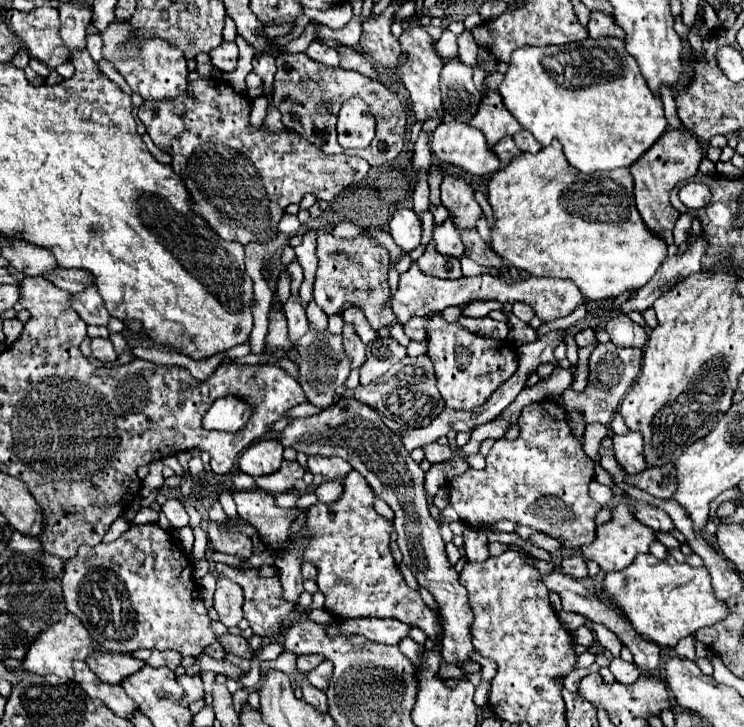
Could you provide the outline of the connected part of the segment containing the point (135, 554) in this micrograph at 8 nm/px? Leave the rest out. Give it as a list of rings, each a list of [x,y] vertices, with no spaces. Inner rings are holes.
[[[131,524],[131,528],[111,544],[81,546],[65,564],[61,584],[67,610],[83,622],[91,638],[105,652],[133,654],[139,648],[157,648],[177,650],[183,656],[199,656],[205,646],[215,642],[211,618],[199,598],[199,586],[193,580],[193,564],[159,524]]]

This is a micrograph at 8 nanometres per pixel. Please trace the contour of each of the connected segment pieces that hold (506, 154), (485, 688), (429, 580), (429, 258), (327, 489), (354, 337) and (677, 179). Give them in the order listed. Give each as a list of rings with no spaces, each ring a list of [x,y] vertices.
[[[505,136],[503,140],[499,140],[499,142],[493,146],[493,152],[499,156],[499,160],[501,160],[503,166],[509,164],[509,160],[511,160],[513,156],[521,154],[521,150],[515,146],[515,142],[513,142],[511,136]]]
[[[481,680],[480,684],[476,687],[474,702],[477,707],[483,707],[488,703],[490,688],[490,683],[485,680]]]
[[[341,398],[331,408],[291,420],[279,436],[285,448],[295,448],[307,456],[341,456],[347,460],[373,488],[375,496],[389,504],[395,512],[393,524],[397,530],[397,544],[403,552],[403,564],[415,574],[419,586],[427,588],[439,604],[439,614],[443,618],[443,658],[449,664],[467,660],[473,650],[471,644],[471,622],[473,612],[469,606],[467,590],[459,584],[459,572],[449,562],[445,552],[445,542],[439,534],[439,524],[429,514],[429,502],[423,488],[425,472],[409,456],[401,438],[383,422],[383,418],[371,406],[359,402],[357,398]]]
[[[433,242],[427,244],[425,252],[417,258],[419,268],[427,274],[427,276],[435,276],[435,278],[461,278],[461,266],[459,260],[455,256],[443,256],[433,248]]]
[[[323,482],[319,488],[315,488],[315,494],[319,502],[335,502],[341,498],[343,486],[341,482]]]
[[[351,324],[343,326],[343,344],[345,344],[345,352],[349,352],[349,356],[353,360],[353,368],[359,368],[365,362],[367,346],[361,342],[359,334],[355,332],[355,328]]]
[[[675,130],[675,132],[665,132],[661,136],[661,140],[657,140],[657,144],[653,144],[653,148],[647,152],[647,156],[637,160],[637,164],[633,164],[633,168],[629,168],[635,178],[637,210],[643,218],[645,226],[653,234],[659,234],[667,244],[673,242],[673,226],[675,226],[677,218],[681,216],[669,204],[669,194],[677,184],[695,176],[701,158],[703,158],[703,148],[701,148],[699,140],[687,130]]]

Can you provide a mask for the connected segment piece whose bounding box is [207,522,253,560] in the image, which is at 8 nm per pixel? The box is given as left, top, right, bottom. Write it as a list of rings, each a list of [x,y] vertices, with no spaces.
[[[209,522],[207,534],[209,534],[209,540],[213,544],[213,550],[217,550],[217,552],[233,554],[233,556],[239,556],[241,560],[247,560],[253,554],[251,540],[247,536],[239,534],[239,532],[225,530],[223,526],[217,526],[217,524]]]

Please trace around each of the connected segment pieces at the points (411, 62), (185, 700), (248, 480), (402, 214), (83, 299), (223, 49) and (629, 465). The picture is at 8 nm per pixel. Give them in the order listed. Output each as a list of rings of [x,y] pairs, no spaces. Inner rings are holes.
[[[413,26],[411,30],[405,30],[399,36],[399,42],[401,42],[403,54],[401,54],[397,72],[399,72],[401,82],[409,90],[413,112],[415,112],[417,120],[421,120],[421,122],[429,120],[429,118],[441,118],[443,120],[443,102],[441,102],[440,90],[440,72],[443,60],[435,52],[435,40],[427,34],[425,28]]]
[[[183,676],[183,678],[179,678],[179,684],[185,690],[185,696],[181,698],[181,704],[189,706],[191,702],[203,698],[203,682],[201,682],[199,676],[193,676],[193,678],[191,676]]]
[[[235,470],[233,472],[233,484],[237,490],[249,490],[249,488],[255,488],[255,480],[251,476],[245,476],[241,470]]]
[[[407,208],[395,210],[389,228],[395,244],[401,246],[407,254],[421,244],[421,222],[413,210]]]
[[[89,286],[79,294],[73,294],[69,300],[71,308],[87,322],[95,326],[107,326],[109,322],[109,312],[103,304],[103,298],[97,292],[97,286]]]
[[[223,42],[221,46],[217,46],[211,54],[211,64],[217,66],[223,72],[233,72],[237,68],[237,44],[235,42]]]
[[[627,432],[623,436],[613,434],[611,442],[613,442],[613,456],[617,464],[623,468],[623,472],[637,474],[645,470],[645,456],[641,456],[643,448],[641,432]]]

